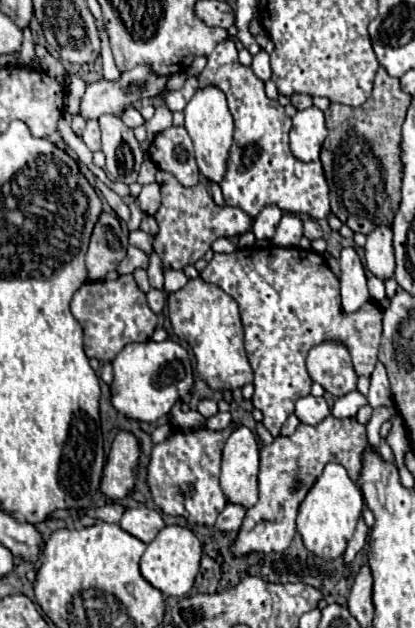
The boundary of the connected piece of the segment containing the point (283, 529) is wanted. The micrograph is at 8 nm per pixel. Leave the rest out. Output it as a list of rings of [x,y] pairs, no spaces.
[[[329,415],[315,427],[301,423],[293,435],[279,437],[271,445],[263,445],[259,451],[259,501],[251,509],[247,509],[243,525],[229,547],[231,553],[235,557],[245,557],[249,553],[285,551],[295,535],[299,505],[303,503],[317,477],[323,473],[323,467],[327,463],[339,463],[347,469],[351,481],[359,483],[365,449],[365,427],[355,419],[337,419],[333,415]]]

